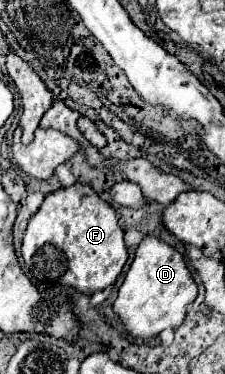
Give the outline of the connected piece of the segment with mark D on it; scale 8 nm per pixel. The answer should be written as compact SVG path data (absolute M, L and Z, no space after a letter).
M146 235L136 249L136 257L118 291L114 311L134 337L154 337L164 329L176 329L186 315L186 307L196 299L198 287L186 267L184 255L170 247L166 241Z

